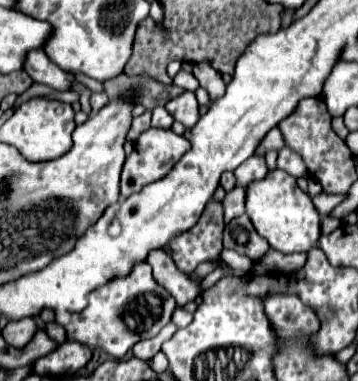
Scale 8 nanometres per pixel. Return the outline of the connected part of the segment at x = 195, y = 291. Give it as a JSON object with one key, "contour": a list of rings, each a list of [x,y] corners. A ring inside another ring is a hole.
{"contour":[[[152,250],[152,252],[148,252],[146,262],[152,266],[156,282],[160,286],[164,286],[174,296],[174,300],[178,302],[178,306],[182,306],[186,302],[192,302],[200,294],[198,282],[192,282],[190,276],[182,274],[176,268],[174,260],[164,250]]]}

